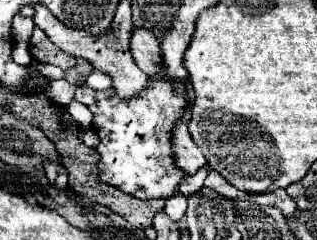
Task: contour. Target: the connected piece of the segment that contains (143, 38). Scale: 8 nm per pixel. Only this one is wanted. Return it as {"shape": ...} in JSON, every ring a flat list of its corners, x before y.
{"shape":[[134,27,130,37,130,53,136,61,136,65,146,75,156,75,160,71,160,47,152,31,144,27]]}

